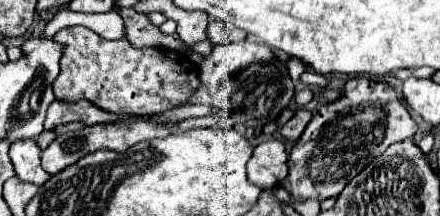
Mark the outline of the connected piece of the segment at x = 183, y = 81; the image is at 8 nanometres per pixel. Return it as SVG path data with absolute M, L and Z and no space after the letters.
M86 27L60 29L54 41L64 45L60 75L54 81L54 95L64 103L84 99L108 113L150 117L186 105L200 83L196 63L174 49L134 49L126 39L108 41Z

